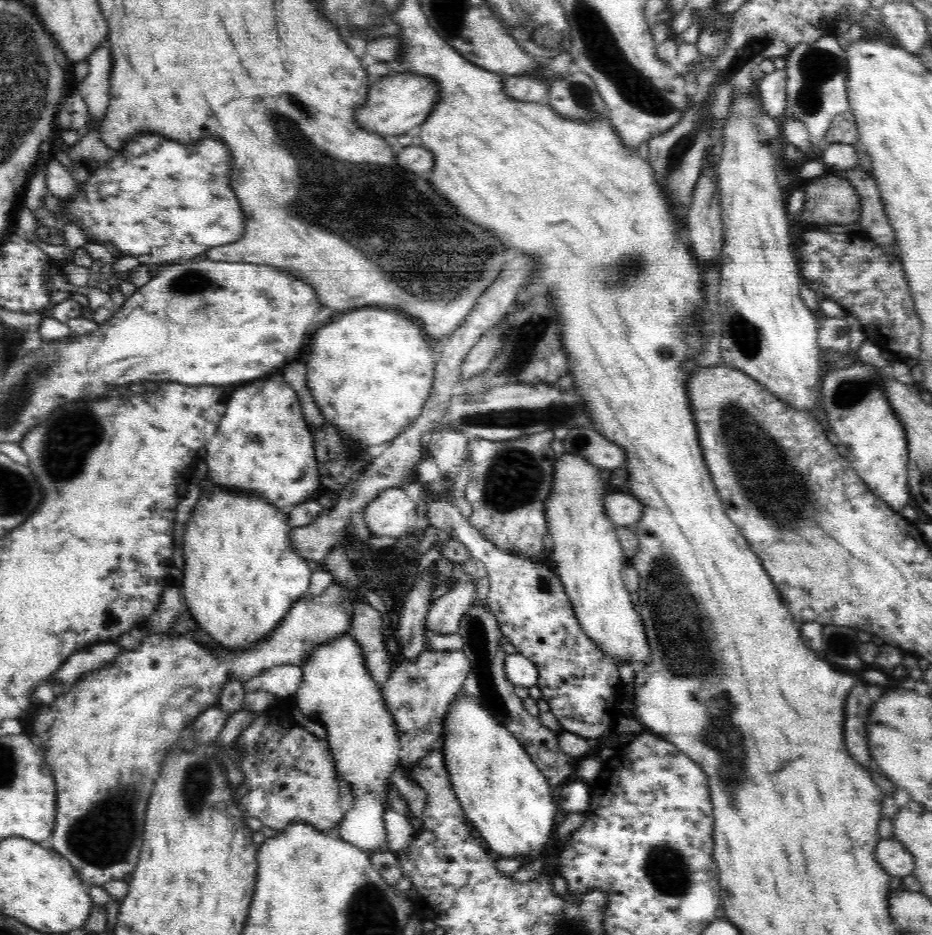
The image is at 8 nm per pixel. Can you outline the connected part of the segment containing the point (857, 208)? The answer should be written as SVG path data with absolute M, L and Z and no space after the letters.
M834 175L804 185L805 206L800 216L807 228L849 225L861 218L861 199L849 180Z

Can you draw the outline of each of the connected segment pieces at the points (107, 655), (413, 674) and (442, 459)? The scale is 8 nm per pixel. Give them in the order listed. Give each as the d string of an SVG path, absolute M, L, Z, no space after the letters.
M106 642L72 654L64 666L52 676L51 683L57 688L63 684L75 684L86 672L97 671L110 664L124 648L117 642Z
M426 648L414 662L406 659L382 685L386 709L392 713L400 741L399 768L406 776L414 773L417 762L434 751L434 744L442 738L444 719L450 706L462 692L464 681L471 672L471 663L461 650L432 650Z
M447 426L432 431L426 455L434 458L443 478L453 478L467 460L467 444L470 440L470 437Z

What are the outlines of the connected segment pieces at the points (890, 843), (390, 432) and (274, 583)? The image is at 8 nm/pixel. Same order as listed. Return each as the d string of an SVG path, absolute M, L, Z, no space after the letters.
M895 837L880 838L876 844L875 859L892 878L903 879L913 874L915 858Z
M380 308L352 310L314 334L312 354L306 362L308 388L324 418L338 428L342 439L362 447L391 442L397 430L418 418L432 392L436 361L432 359L430 350L432 347L424 336L422 326L414 320Z
M212 482L212 486L208 492L204 492L206 496L202 496L204 500L197 502L198 506L194 508L191 519L187 522L185 535L183 536L183 558L185 568L183 570L183 582L180 584L180 594L182 602L189 608L191 617L195 620L198 630L204 630L212 636L211 640L216 645L227 650L246 650L250 646L256 646L258 642L262 642L264 638L268 638L274 628L284 620L284 616L290 612L290 608L294 606L294 602L301 598L310 586L310 568L314 567L308 560L304 560L292 547L289 541L292 527L287 523L287 514L280 508L276 508L273 504L268 504L263 498L251 494L251 492L238 492L237 490L227 490L220 488Z

